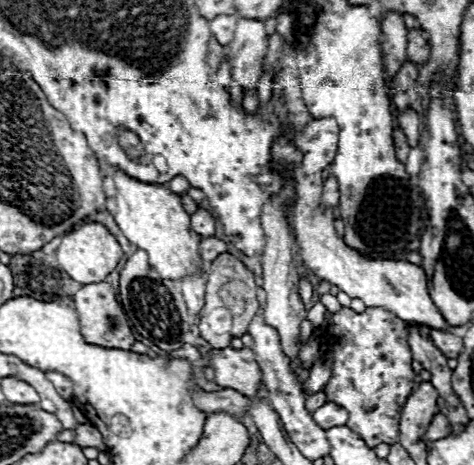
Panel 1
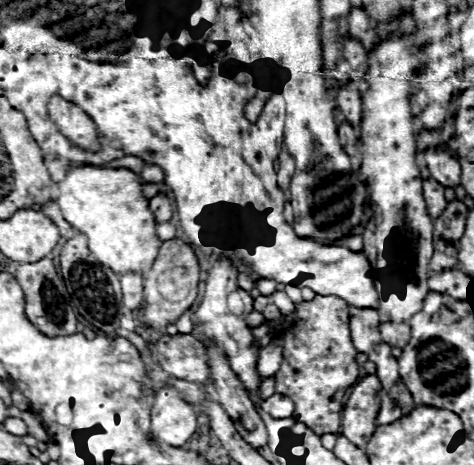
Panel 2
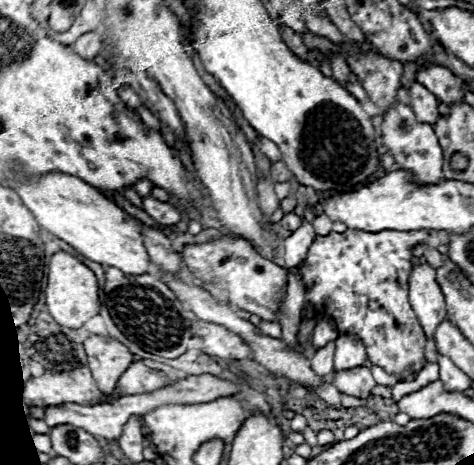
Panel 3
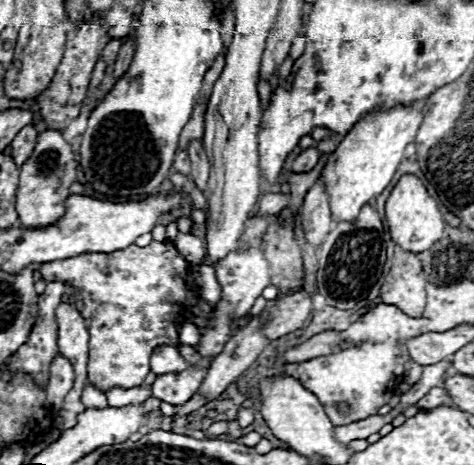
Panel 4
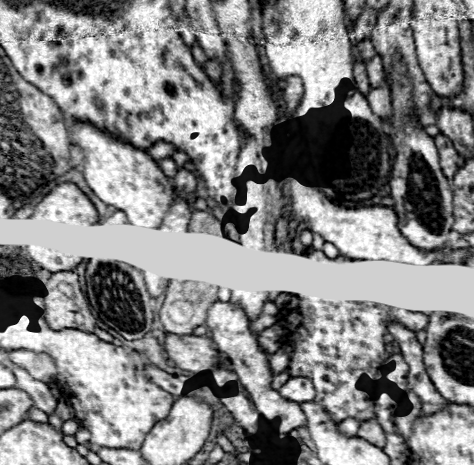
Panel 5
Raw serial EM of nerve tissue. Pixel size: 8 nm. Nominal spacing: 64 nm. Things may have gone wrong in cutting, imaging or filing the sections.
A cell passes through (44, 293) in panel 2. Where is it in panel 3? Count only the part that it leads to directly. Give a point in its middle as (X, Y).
(107, 358)

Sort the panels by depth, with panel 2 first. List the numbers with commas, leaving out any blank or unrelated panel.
2, 1, 5, 4, 3

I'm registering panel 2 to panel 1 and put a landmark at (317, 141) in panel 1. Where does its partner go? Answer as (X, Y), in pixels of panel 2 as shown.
(268, 125)

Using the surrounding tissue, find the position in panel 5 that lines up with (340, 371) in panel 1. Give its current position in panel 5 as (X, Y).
(309, 347)

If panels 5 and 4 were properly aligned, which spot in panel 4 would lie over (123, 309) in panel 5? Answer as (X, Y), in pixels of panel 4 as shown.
(345, 278)

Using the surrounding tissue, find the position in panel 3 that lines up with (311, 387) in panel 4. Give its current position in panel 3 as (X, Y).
(236, 424)

